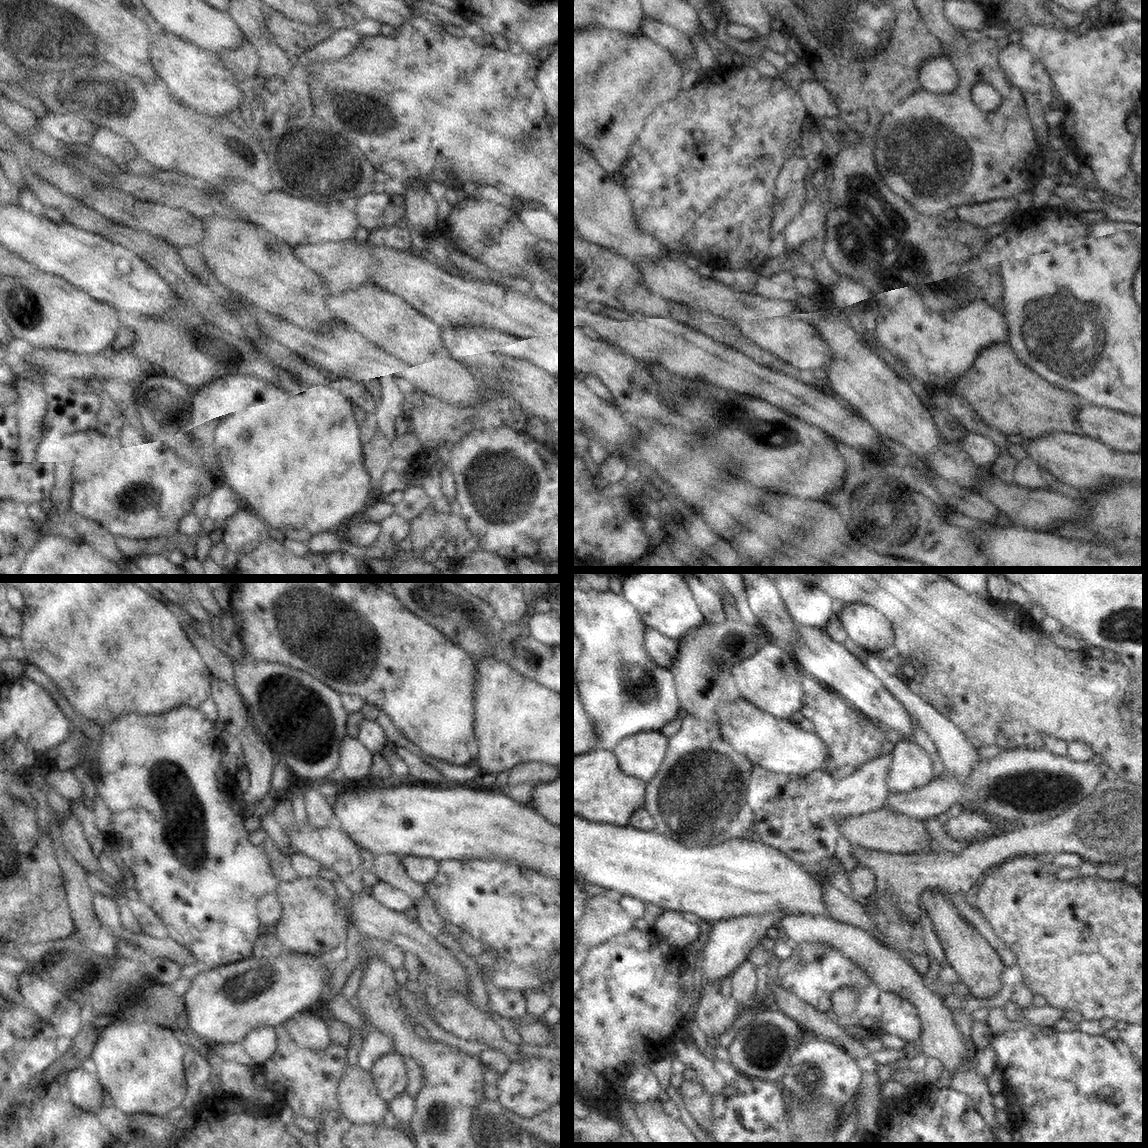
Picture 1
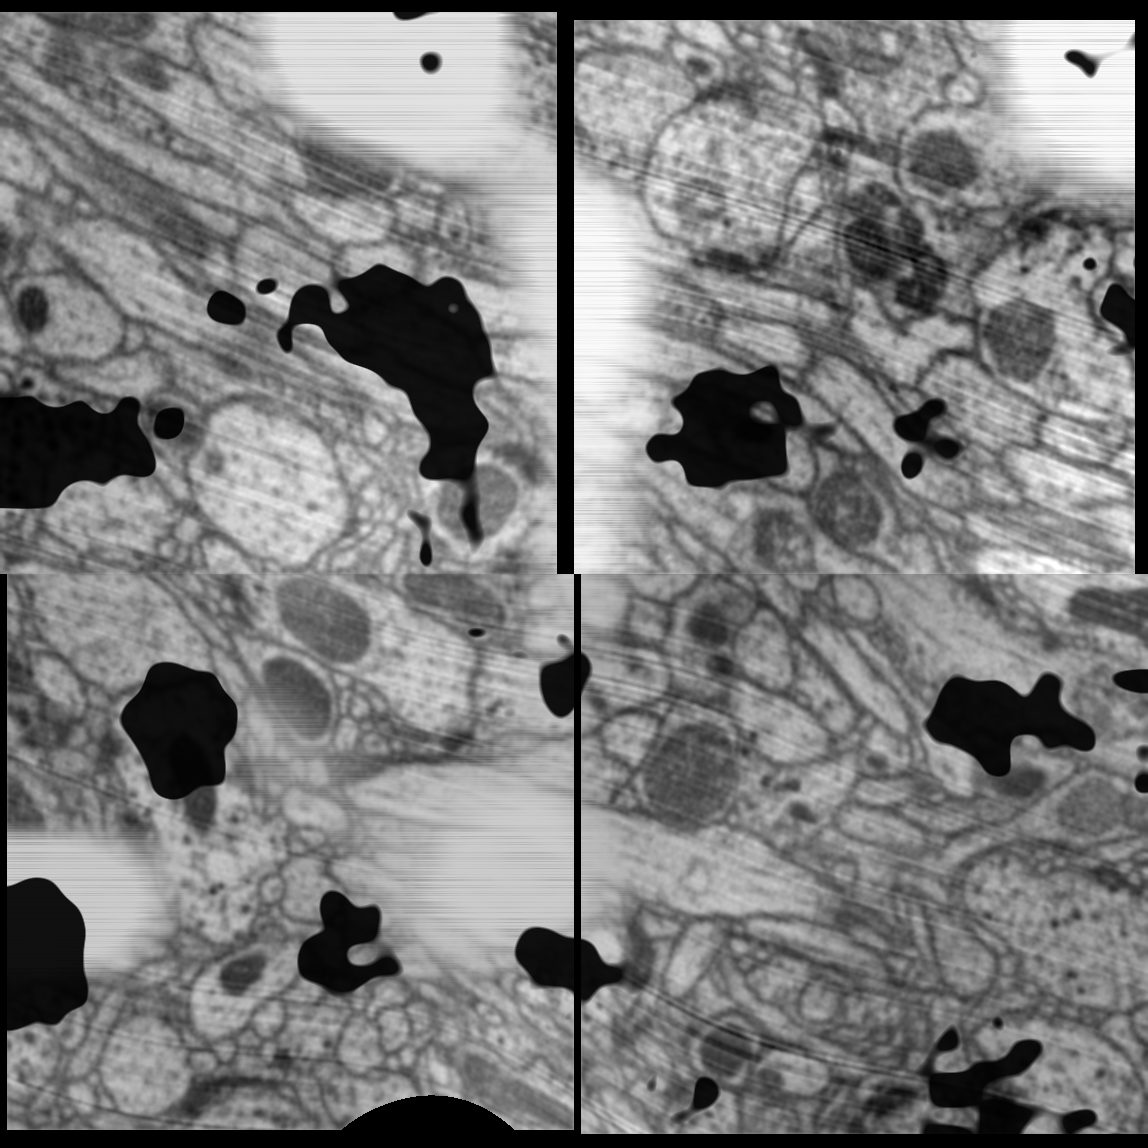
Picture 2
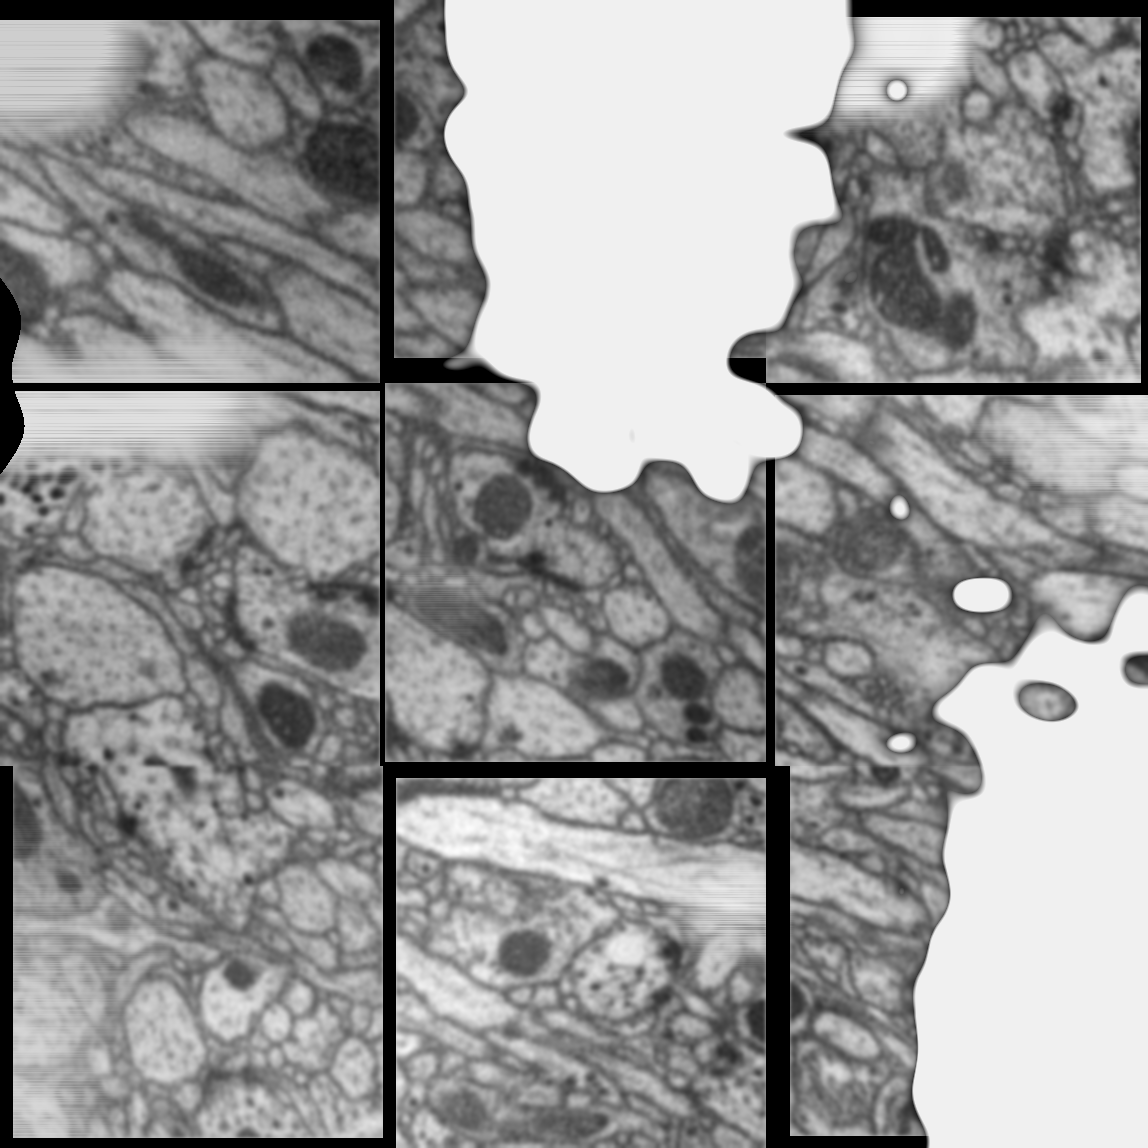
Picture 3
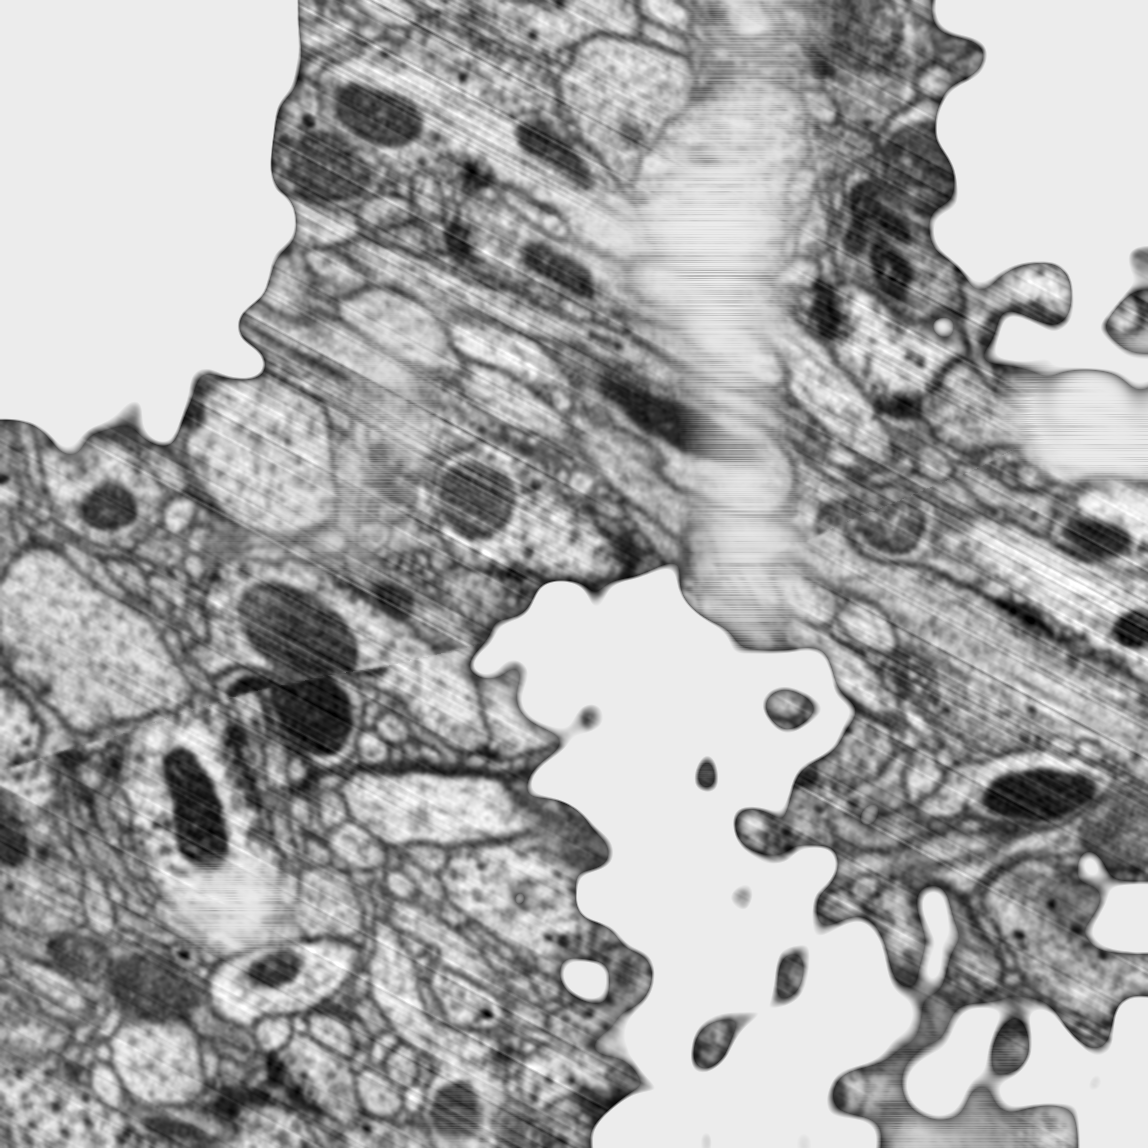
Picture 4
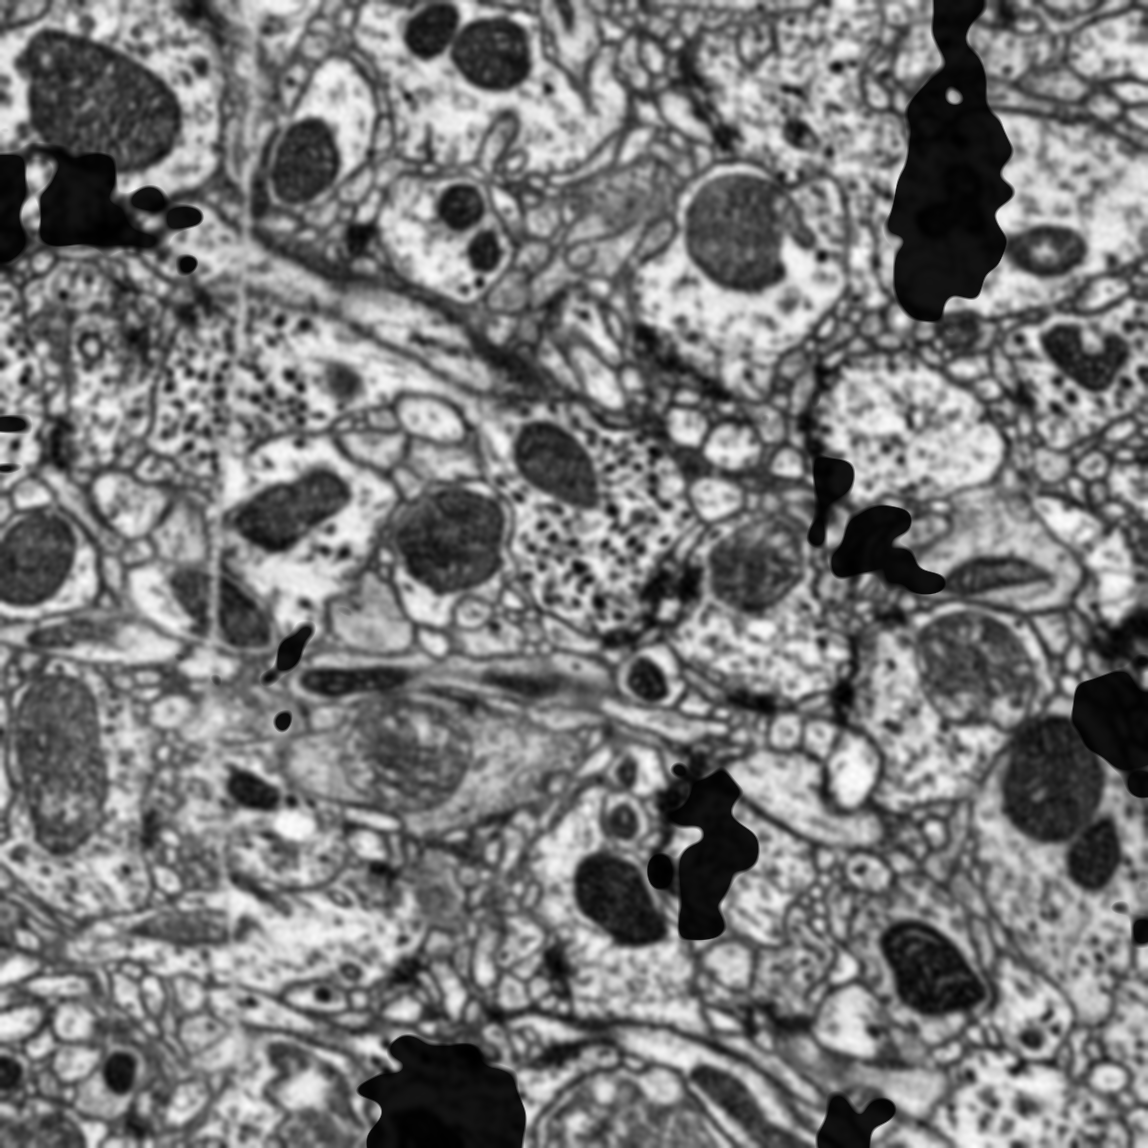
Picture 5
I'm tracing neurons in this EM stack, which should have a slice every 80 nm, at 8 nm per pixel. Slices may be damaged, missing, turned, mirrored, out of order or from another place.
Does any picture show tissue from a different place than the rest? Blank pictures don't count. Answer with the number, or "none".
5

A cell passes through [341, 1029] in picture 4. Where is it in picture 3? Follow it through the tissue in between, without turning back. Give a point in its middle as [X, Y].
[301, 998]

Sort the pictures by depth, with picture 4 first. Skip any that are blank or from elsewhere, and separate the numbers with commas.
4, 1, 2, 3

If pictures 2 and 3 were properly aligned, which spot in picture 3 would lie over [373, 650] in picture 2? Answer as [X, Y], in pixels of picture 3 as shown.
[370, 667]

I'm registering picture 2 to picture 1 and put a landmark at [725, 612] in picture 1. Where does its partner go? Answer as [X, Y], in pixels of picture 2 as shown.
[720, 574]

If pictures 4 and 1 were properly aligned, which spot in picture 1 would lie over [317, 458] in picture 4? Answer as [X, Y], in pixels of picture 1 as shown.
[341, 447]

